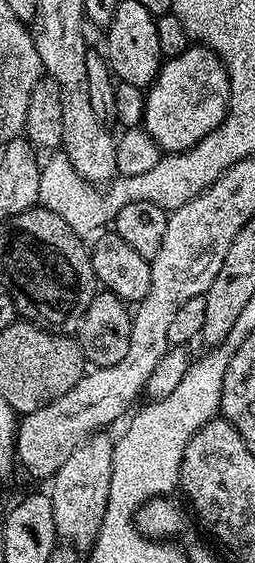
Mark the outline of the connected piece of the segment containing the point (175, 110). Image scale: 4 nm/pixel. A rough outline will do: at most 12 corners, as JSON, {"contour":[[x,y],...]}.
{"contour":[[210,48],[171,56],[144,127],[186,152],[226,121],[230,79]]}

